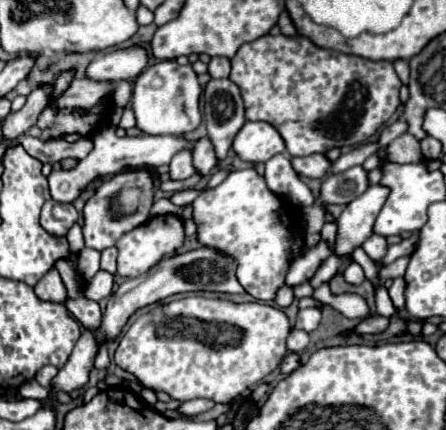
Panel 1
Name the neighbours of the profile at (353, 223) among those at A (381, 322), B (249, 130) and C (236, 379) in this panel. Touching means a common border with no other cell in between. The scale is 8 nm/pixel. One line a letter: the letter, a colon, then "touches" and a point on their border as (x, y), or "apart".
A: apart
B: apart
C: apart

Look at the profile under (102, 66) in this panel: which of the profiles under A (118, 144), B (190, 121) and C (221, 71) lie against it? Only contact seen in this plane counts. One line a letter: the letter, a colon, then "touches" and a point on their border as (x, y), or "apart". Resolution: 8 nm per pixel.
A: apart
B: touches (140, 72)
C: apart

